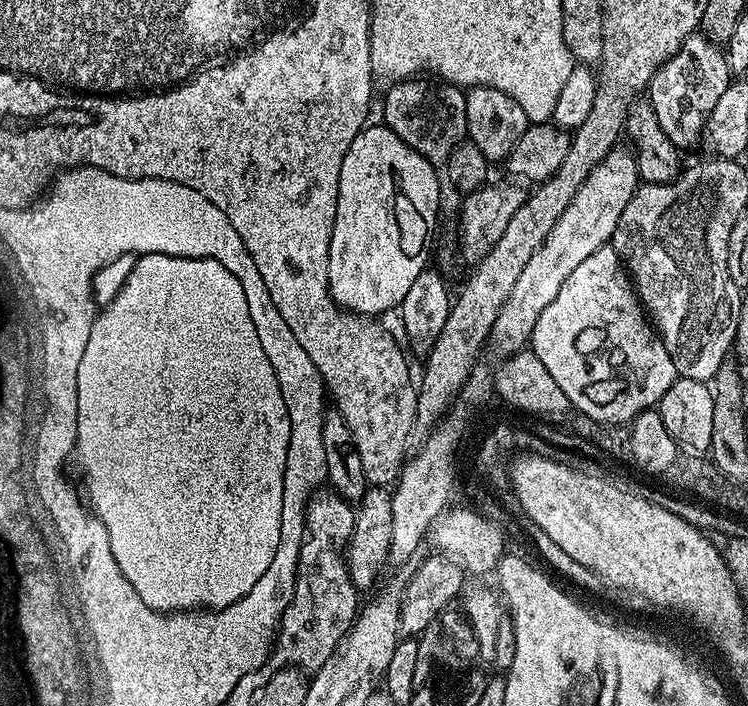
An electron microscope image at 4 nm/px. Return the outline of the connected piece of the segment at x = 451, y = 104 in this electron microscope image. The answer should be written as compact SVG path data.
M406 78L391 85L385 91L382 122L412 150L440 168L467 137L466 92L459 85L447 82L434 85L424 80L427 79Z

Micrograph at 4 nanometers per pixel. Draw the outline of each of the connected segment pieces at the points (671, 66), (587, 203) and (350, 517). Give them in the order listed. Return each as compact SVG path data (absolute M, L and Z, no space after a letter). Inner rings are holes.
M693 34L656 71L654 78L650 78L646 100L652 105L654 114L658 114L658 126L662 126L662 134L666 134L676 148L687 150L691 144L701 143L710 114L714 106L718 106L718 98L726 94L729 83L725 49L703 34Z
M624 146L612 148L606 158L590 170L590 178L586 178L574 196L574 202L570 202L570 206L562 212L562 218L556 220L546 236L546 242L542 242L542 246L534 252L510 292L510 298L506 298L506 306L502 306L494 321L490 348L492 346L497 352L497 357L507 358L513 352L522 352L529 347L534 326L538 318L542 318L542 310L554 302L558 290L562 290L562 282L570 278L574 269L584 259L590 258L594 250L605 247L611 241L618 218L622 218L622 210L626 210L641 183L635 155L629 149L627 152Z
M321 490L308 501L308 509L304 512L304 537L300 543L296 563L294 594L280 620L278 635L272 649L276 656L280 656L280 660L300 660L297 668L308 674L317 672L328 658L337 653L352 624L355 623L358 609L362 604L356 597L359 596L358 589L352 584L345 556L355 525L356 508L349 501L342 499L337 492Z

